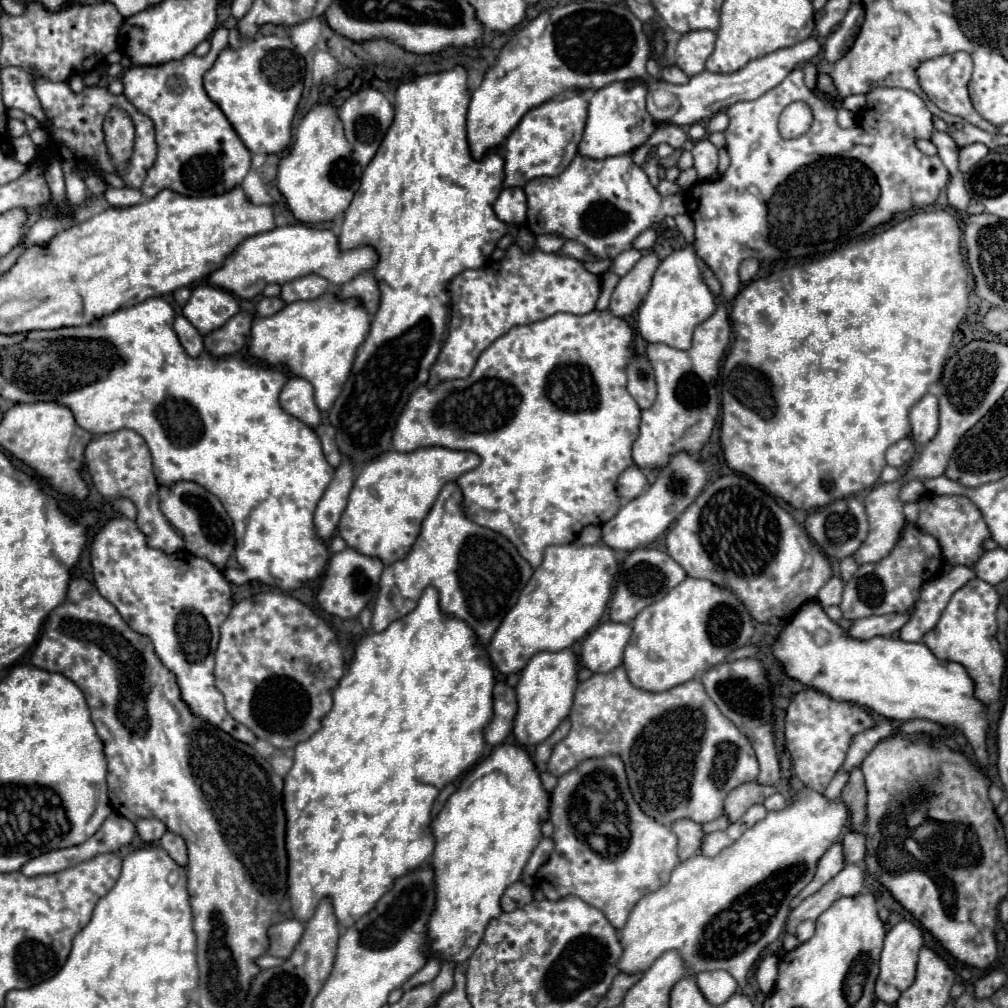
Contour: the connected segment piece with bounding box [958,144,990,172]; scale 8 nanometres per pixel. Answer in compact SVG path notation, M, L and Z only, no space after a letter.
M970 144L966 148L960 150L960 172L968 172L968 168L972 168L978 160L982 160L990 150L984 144Z

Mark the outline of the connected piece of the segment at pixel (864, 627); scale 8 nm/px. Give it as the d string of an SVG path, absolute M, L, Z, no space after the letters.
M910 610L906 614L884 614L884 616L860 618L852 624L848 634L852 638L860 638L860 640L868 640L874 636L892 636L910 620L912 612L914 610Z

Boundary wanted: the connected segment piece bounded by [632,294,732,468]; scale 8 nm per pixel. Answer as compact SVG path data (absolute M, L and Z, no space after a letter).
M716 294L716 300L718 300L718 308L716 308L716 312L714 312L706 322L702 322L700 326L696 326L696 330L694 330L694 342L692 342L692 348L690 348L690 350L676 350L676 348L670 348L670 346L666 346L666 344L648 344L646 354L648 354L648 358L650 358L650 362L652 362L654 372L656 372L658 396L656 396L652 408L642 410L640 434L638 434L638 438L636 438L636 442L634 442L634 448L632 448L632 458L634 458L634 464L636 464L638 468L664 468L664 464L668 464L668 456L672 456L672 452L692 452L692 454L696 454L696 452L702 450L702 446L708 442L708 438L710 438L710 434L712 434L712 430L714 430L716 416L719 415L718 396L716 396L714 380L716 380L716 376L718 376L718 372L720 372L720 358L724 356L724 350L726 350L726 346L728 346L728 342L730 342L730 332L732 332L732 328L730 328L730 320L728 320L728 312L726 312L726 308L724 308L724 304L720 302L718 296L720 296L720 294Z

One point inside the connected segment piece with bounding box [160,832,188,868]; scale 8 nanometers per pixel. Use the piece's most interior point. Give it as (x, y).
(174, 845)

